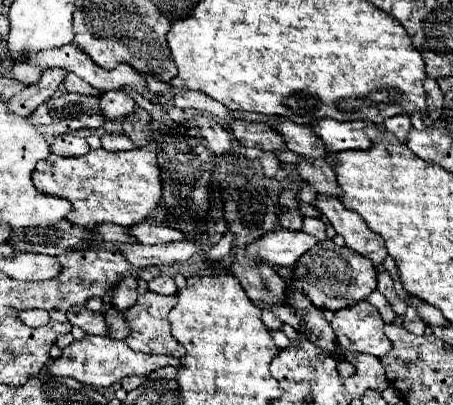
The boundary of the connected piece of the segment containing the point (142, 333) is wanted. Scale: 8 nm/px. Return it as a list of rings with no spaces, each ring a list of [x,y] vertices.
[[[145,292],[137,296],[137,302],[125,312],[125,322],[131,330],[131,338],[127,338],[129,348],[143,352],[143,354],[165,354],[165,356],[183,358],[185,348],[171,336],[169,320],[167,320],[167,314],[175,302],[177,302],[175,296],[159,296],[155,292]]]

